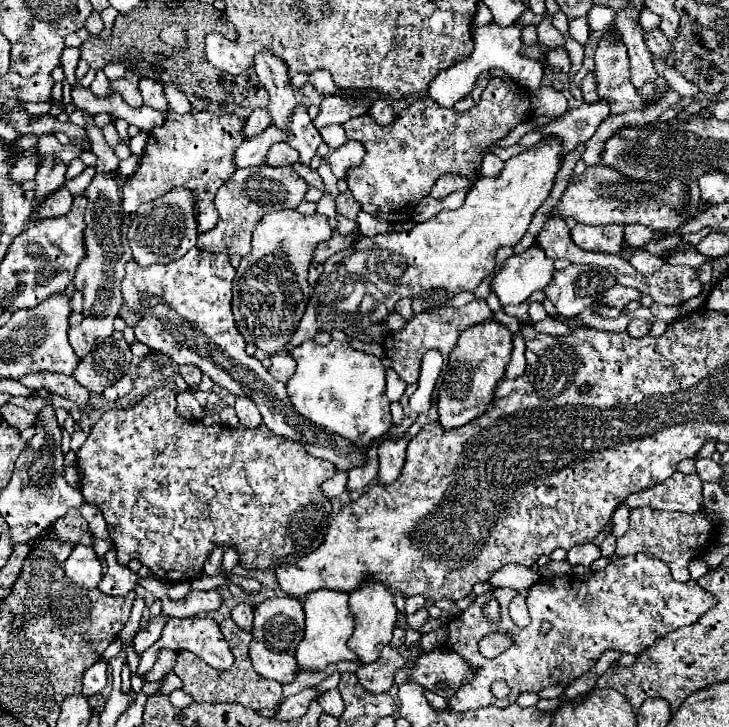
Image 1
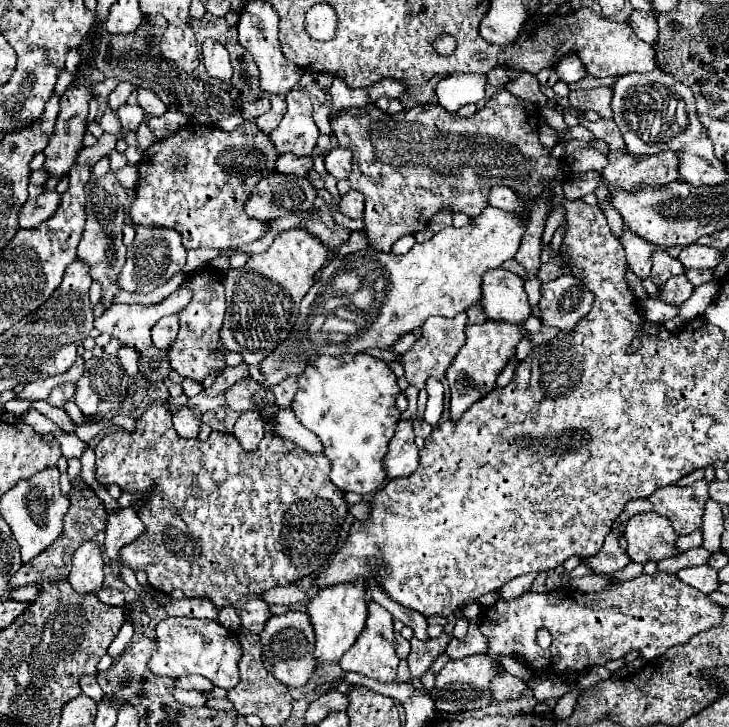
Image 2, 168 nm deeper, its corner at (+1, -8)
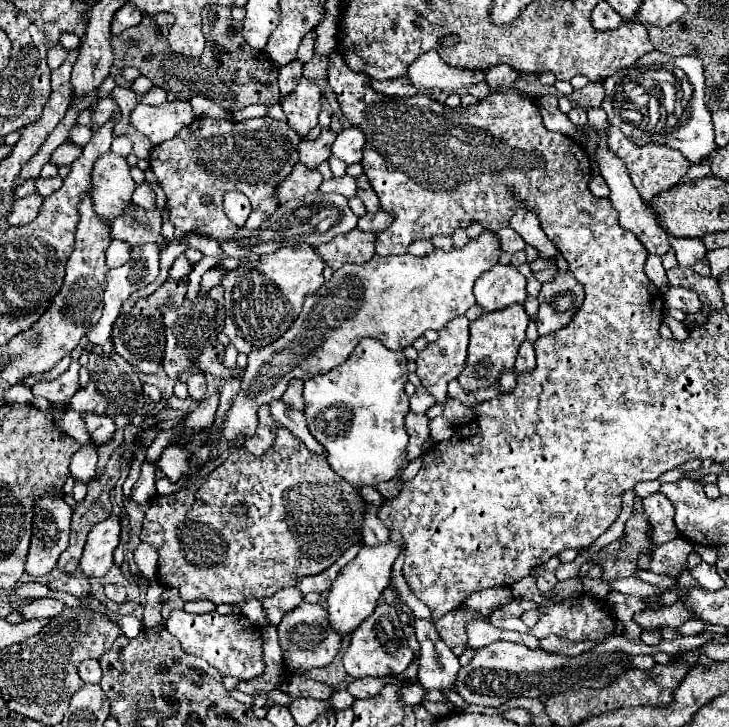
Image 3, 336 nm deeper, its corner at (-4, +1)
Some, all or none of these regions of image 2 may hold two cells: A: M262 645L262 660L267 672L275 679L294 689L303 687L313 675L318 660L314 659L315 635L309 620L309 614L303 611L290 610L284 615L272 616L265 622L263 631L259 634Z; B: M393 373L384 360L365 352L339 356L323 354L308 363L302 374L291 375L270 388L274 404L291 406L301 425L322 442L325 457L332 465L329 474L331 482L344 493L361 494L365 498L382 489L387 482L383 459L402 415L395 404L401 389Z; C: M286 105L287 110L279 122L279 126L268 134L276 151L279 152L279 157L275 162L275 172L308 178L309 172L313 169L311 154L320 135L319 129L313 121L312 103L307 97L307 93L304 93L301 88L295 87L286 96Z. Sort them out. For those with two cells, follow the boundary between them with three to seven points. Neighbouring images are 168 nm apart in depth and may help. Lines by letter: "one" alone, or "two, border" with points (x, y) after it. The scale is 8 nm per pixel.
A: one
B: two, border (298, 374), (296, 391), (290, 405)
C: two, border (279, 154), (291, 152), (297, 155), (310, 156)

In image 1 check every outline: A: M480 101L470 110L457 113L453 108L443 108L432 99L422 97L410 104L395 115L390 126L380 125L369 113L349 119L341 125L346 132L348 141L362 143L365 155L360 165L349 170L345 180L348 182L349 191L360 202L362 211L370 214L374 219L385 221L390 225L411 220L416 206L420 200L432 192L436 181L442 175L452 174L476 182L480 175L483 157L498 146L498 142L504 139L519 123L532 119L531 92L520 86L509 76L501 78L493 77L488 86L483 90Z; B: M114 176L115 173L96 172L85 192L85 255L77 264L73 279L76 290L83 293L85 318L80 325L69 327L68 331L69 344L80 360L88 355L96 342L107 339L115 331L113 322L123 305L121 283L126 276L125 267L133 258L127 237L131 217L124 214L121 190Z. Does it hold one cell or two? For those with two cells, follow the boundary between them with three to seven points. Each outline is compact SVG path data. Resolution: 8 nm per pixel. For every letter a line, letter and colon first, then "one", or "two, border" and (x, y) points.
A: one
B: one

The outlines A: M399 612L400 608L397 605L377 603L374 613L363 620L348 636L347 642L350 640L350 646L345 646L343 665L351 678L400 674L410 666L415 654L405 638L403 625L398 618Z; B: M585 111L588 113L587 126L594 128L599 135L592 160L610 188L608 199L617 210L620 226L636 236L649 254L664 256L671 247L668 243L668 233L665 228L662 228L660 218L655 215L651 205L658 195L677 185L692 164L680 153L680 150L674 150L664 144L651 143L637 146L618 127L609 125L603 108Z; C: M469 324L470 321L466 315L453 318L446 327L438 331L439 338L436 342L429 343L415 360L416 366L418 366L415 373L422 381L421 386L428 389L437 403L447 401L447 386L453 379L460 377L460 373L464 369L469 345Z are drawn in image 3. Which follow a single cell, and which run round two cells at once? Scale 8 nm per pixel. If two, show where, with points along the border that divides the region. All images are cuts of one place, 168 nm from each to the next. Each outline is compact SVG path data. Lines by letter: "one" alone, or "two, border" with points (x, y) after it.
A: one
B: two, border (609, 125), (606, 129), (607, 146), (624, 163), (639, 196), (650, 206)
C: one

